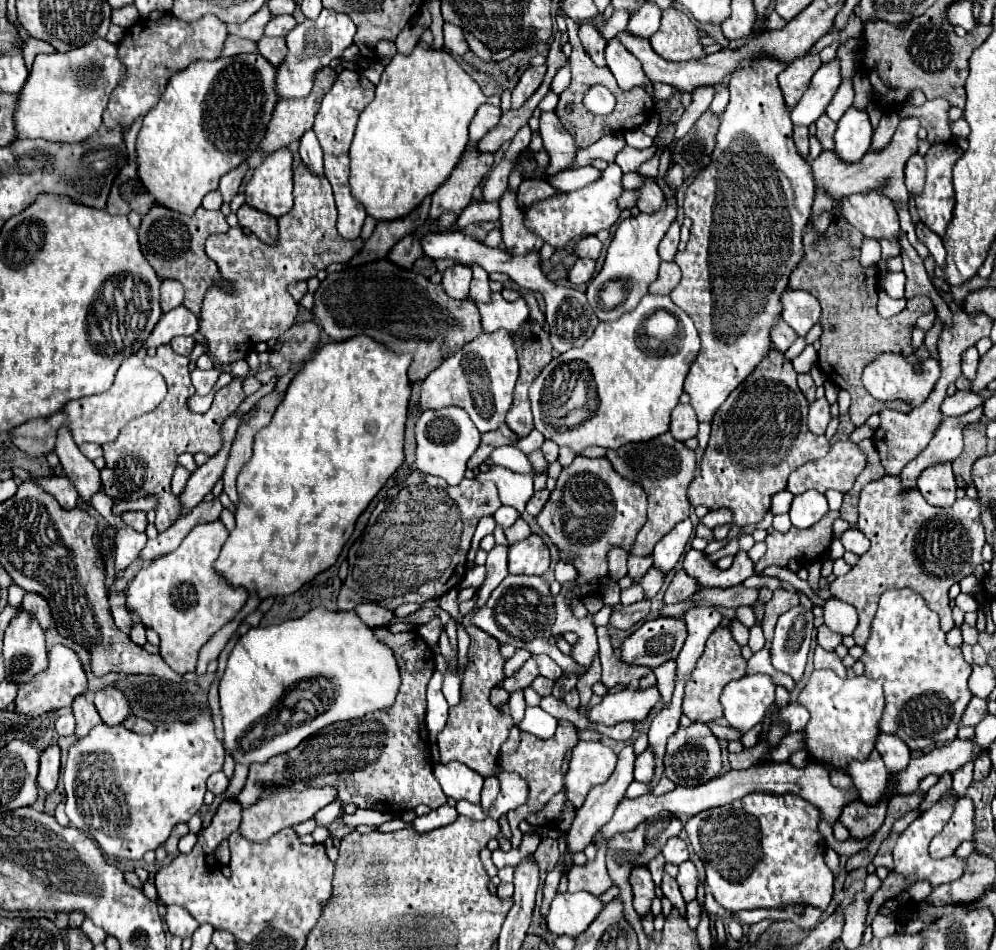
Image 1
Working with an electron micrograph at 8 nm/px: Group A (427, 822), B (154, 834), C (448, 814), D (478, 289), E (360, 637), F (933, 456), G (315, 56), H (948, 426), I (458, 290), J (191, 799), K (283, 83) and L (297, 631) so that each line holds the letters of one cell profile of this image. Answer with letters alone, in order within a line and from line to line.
A C
B J
D
E L
F H
G K
I

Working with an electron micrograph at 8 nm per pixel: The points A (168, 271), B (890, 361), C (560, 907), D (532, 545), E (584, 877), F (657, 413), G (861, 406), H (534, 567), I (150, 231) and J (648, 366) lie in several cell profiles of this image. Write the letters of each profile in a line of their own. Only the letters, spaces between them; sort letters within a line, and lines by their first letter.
A I
B
C
D H
E
F J
G

